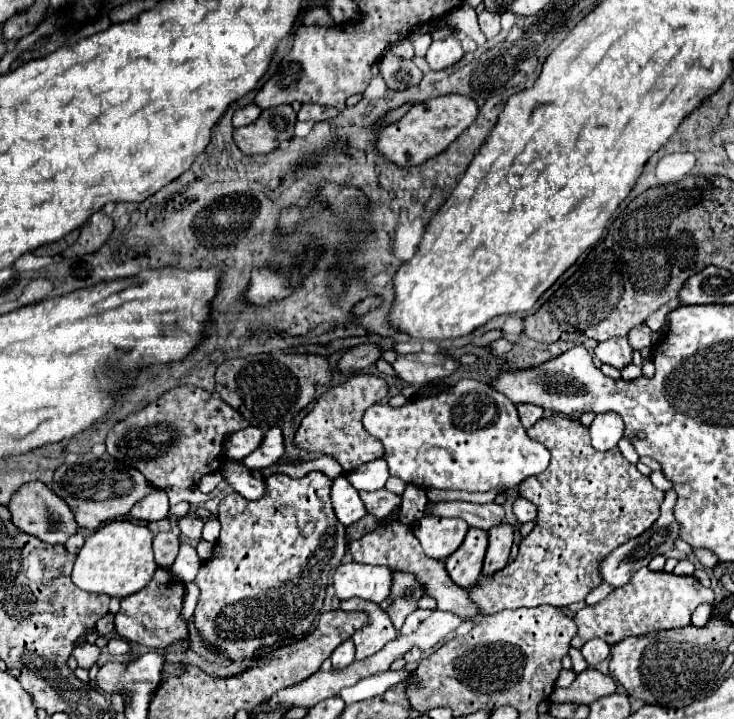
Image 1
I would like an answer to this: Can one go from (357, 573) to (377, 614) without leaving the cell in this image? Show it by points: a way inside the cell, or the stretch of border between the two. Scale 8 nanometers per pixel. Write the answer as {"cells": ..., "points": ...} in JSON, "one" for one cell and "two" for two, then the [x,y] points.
{"cells":"two","points":[[341,600],[348,600],[351,598],[362,598],[369,599],[370,601],[380,604]]}

